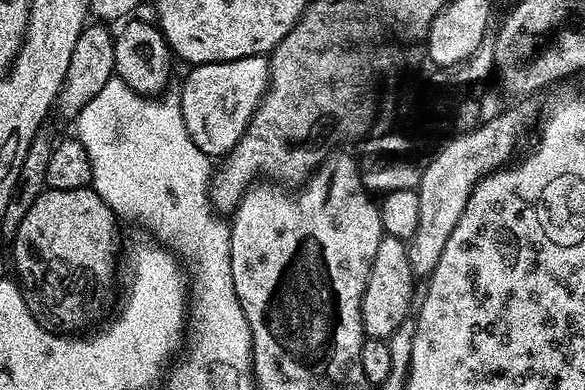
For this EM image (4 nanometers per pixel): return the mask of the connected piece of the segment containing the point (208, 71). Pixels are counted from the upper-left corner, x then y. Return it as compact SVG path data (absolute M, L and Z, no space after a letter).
M267 56L243 57L233 61L215 61L187 70L188 78L178 92L182 119L190 139L209 159L223 159L242 139L256 108L268 92L270 61Z

